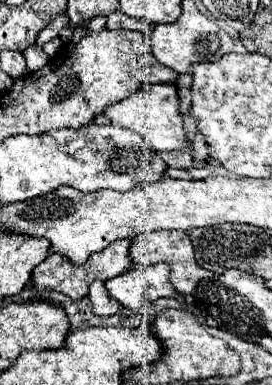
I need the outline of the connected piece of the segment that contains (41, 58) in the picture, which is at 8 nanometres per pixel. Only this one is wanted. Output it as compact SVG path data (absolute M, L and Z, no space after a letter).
M37 44L29 46L29 50L25 50L23 56L25 56L25 60L27 60L27 74L31 74L33 70L39 70L39 68L43 68L45 64L49 64L49 56L47 56Z

